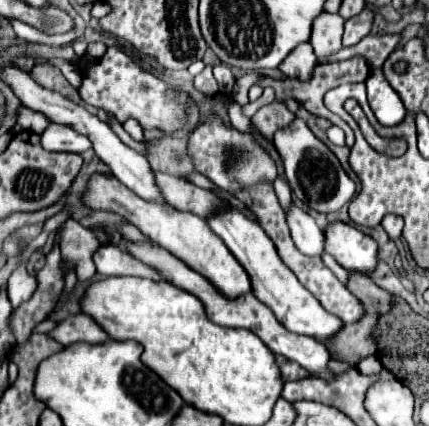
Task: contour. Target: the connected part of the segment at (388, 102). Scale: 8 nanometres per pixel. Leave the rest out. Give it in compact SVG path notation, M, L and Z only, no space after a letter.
M373 69L369 79L365 81L365 85L367 85L369 105L371 105L377 121L383 127L393 127L405 119L407 109L405 109L401 97L397 97L395 89L391 89L391 85L385 81L381 69Z

